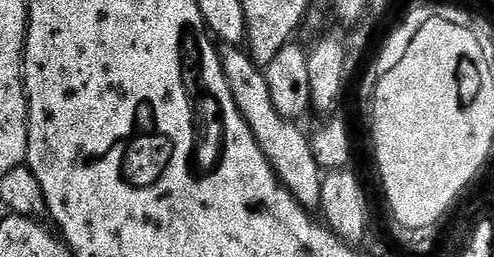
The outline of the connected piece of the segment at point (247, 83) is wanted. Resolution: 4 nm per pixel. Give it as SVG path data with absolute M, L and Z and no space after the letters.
M223 44L220 56L222 70L228 79L228 87L236 99L236 107L248 123L260 151L264 151L278 181L305 209L321 210L320 191L324 170L320 167L320 163L316 163L316 155L312 155L307 130L302 130L298 121L290 121L280 115L280 111L272 103L272 94L268 88L268 79L263 66L259 65L245 48Z

